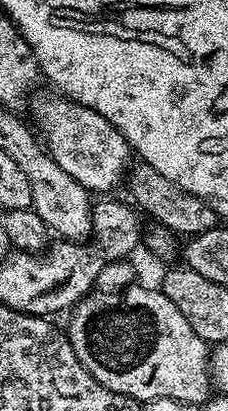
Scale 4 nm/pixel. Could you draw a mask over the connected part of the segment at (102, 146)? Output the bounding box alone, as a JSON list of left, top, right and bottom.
[28,92,132,196]

